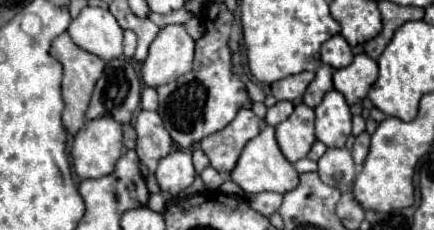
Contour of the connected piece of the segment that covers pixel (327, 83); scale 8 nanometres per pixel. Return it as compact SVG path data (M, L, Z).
M321 65L315 73L315 79L309 83L307 91L305 91L305 97L303 97L303 103L307 107L317 107L323 99L325 93L329 93L333 89L333 69L329 65Z

